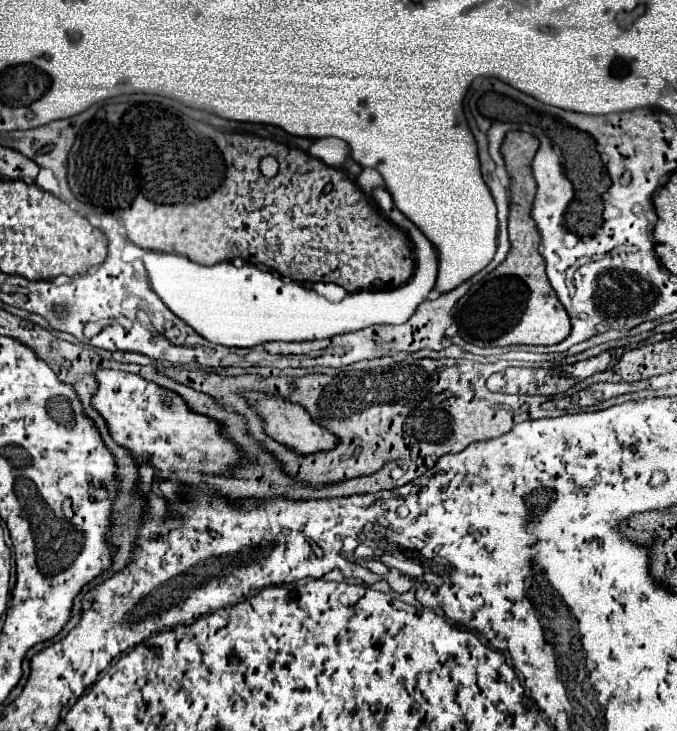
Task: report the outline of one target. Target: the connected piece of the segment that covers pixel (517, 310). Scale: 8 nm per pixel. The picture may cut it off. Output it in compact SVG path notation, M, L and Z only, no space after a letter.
M510 131L504 137L502 143L502 157L506 163L506 171L510 175L510 213L508 213L508 237L510 237L510 253L508 257L492 271L488 273L478 285L474 285L458 303L456 303L456 325L458 325L458 335L474 345L484 345L490 343L504 333L508 333L508 345L556 345L564 341L570 335L570 319L562 303L558 301L554 289L548 283L546 271L544 271L544 259L538 253L540 245L540 233L530 217L532 209L532 199L536 193L536 181L532 179L530 163L538 151L538 139L530 133L522 131Z

